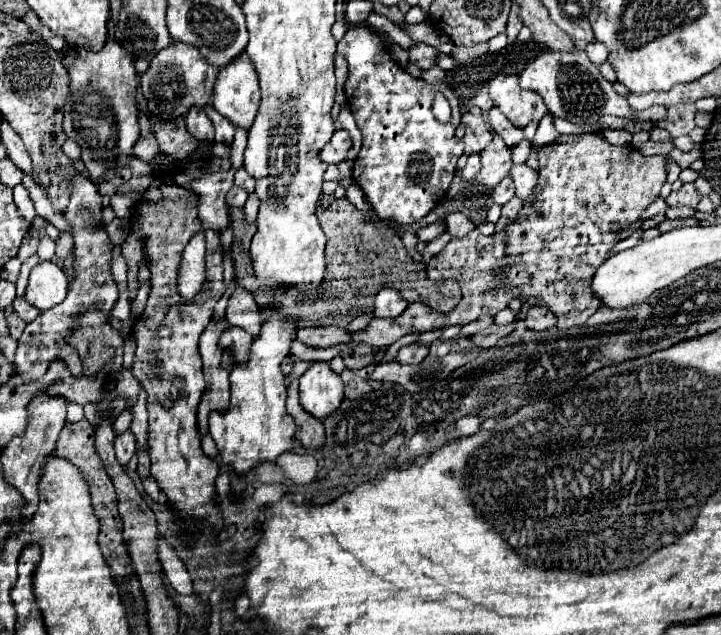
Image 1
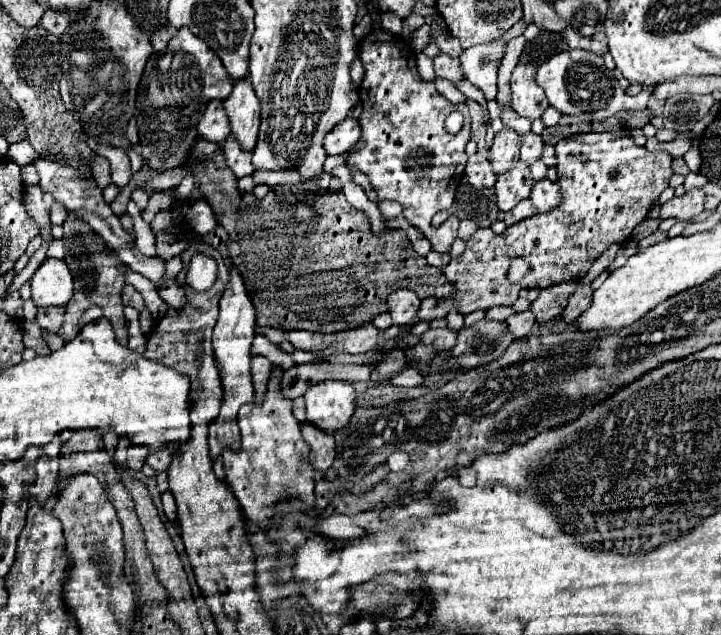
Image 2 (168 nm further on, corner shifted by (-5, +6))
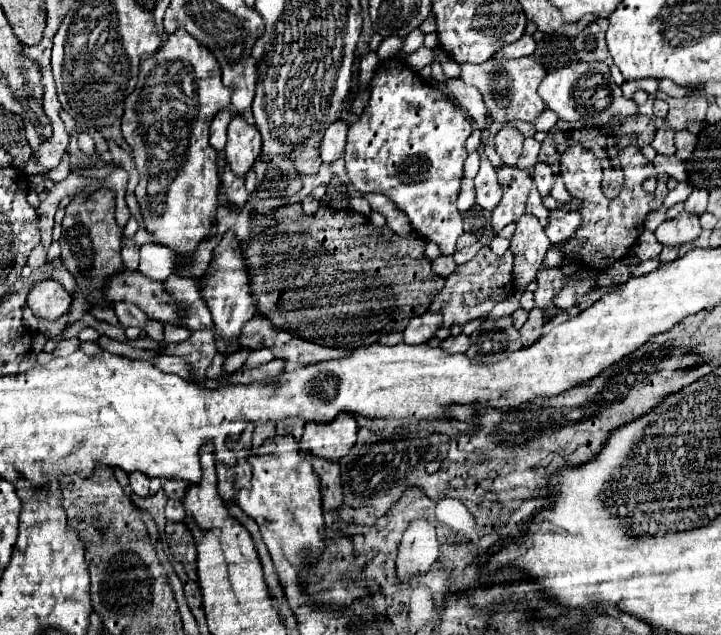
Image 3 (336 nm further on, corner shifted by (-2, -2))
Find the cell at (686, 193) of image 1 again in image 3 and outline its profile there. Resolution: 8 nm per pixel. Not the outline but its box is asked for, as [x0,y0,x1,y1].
[656,212,702,246]

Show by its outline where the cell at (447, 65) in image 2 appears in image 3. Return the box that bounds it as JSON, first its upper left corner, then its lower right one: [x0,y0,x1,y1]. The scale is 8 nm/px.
[446,80,488,130]

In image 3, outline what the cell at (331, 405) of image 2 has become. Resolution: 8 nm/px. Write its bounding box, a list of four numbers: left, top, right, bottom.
[300,414,356,462]

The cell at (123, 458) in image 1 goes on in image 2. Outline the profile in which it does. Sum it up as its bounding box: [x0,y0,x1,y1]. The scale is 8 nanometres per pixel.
[127,446,149,470]

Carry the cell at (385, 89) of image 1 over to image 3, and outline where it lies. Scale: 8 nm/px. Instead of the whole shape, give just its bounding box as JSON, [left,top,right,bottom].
[346,58,470,256]

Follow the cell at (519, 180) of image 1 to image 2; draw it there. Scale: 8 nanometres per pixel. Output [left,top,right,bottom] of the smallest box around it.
[529,178,561,212]

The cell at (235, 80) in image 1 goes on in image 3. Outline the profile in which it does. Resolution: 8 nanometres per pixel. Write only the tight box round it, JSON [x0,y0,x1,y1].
[224,116,262,176]

